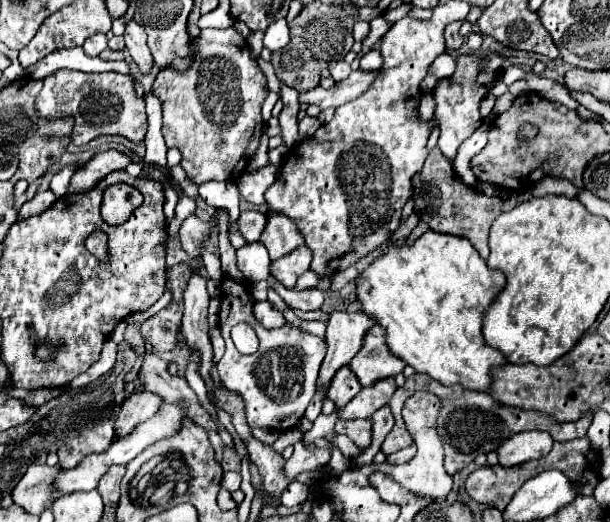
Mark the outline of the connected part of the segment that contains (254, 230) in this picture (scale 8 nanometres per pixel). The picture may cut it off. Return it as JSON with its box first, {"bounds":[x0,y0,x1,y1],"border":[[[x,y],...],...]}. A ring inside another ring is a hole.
{"bounds":[237,210,267,242],"border":[[[255,210],[241,212],[241,216],[237,220],[237,228],[239,228],[239,234],[245,238],[245,242],[257,242],[259,240],[259,236],[265,228],[265,220],[267,220],[267,216],[261,212],[255,212]]]}

